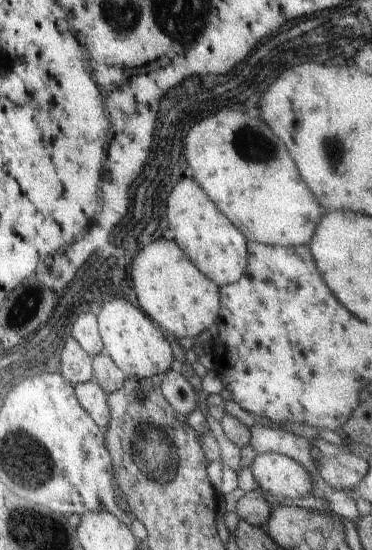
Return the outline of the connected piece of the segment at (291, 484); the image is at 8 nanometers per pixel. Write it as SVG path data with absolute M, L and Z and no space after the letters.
M259 453L248 468L263 493L293 500L310 494L310 474L292 458L279 453Z

